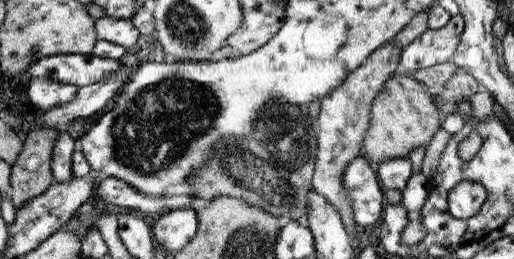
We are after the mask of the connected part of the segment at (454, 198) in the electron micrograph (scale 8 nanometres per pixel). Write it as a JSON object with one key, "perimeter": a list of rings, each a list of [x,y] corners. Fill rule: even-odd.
{"perimeter":[[[462,181],[448,192],[448,211],[457,220],[469,220],[480,213],[488,198],[480,183]]]}

